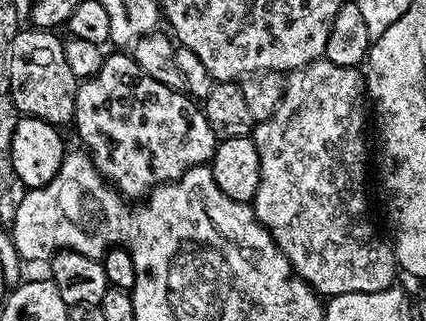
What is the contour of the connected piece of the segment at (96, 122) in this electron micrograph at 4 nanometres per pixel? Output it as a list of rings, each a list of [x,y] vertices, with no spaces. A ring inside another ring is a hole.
[[[113,50],[104,57],[101,71],[80,81],[72,123],[77,124],[77,136],[85,143],[87,152],[109,152],[109,144],[117,144],[113,136],[117,136],[117,132],[121,132],[121,136],[129,132],[129,108],[137,108],[141,100],[137,100],[137,92],[129,92],[129,96],[125,96],[121,88],[125,88],[125,80],[129,80],[125,72],[137,72],[139,69],[141,67],[128,51]],[[121,112],[125,112],[125,120],[121,120]]]

